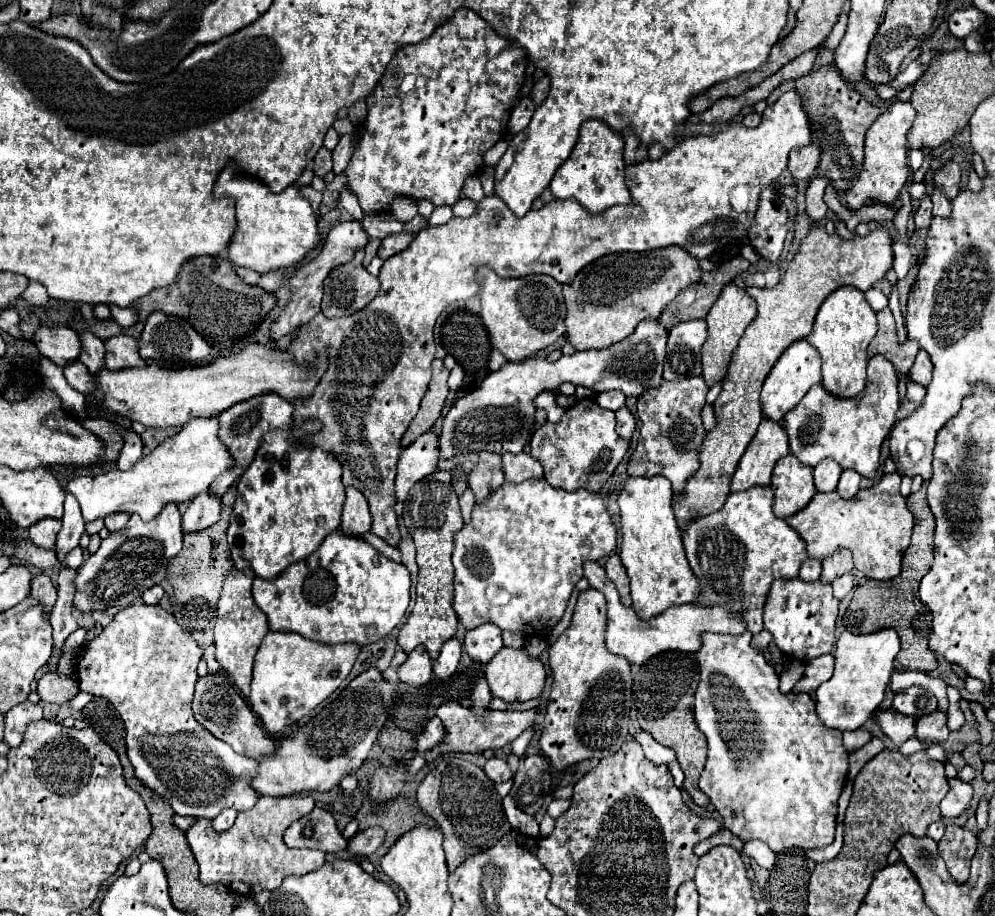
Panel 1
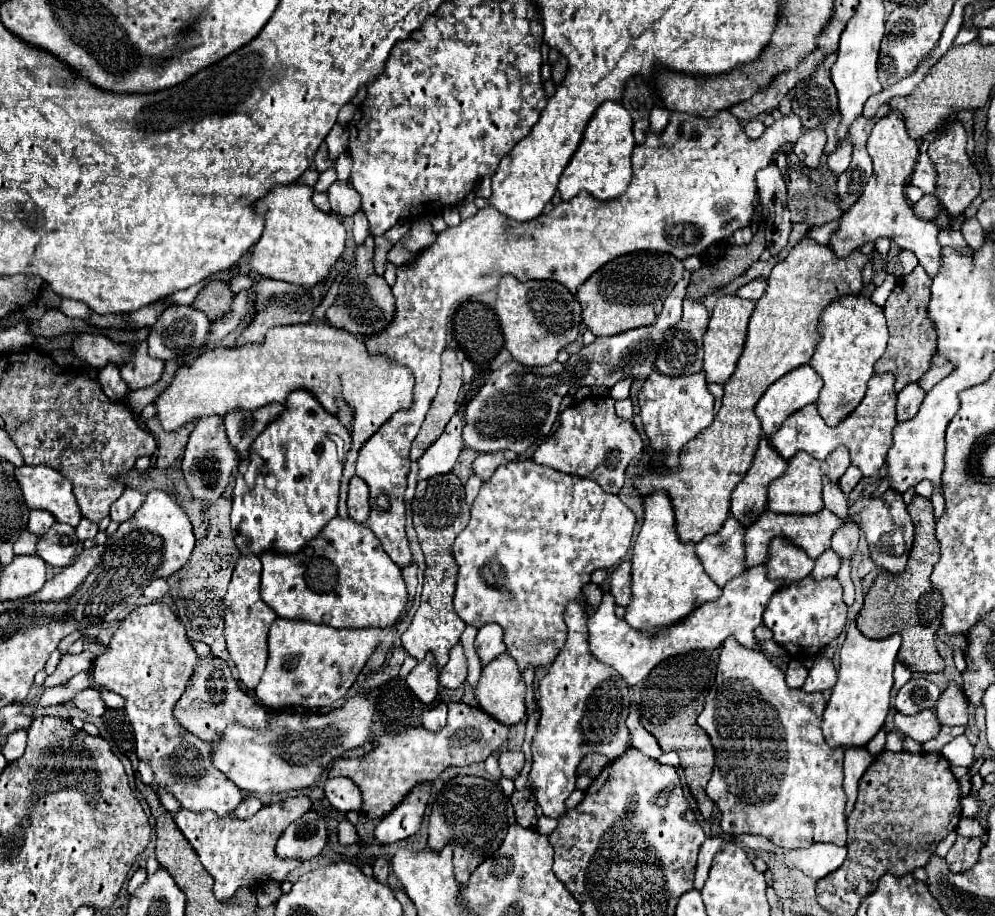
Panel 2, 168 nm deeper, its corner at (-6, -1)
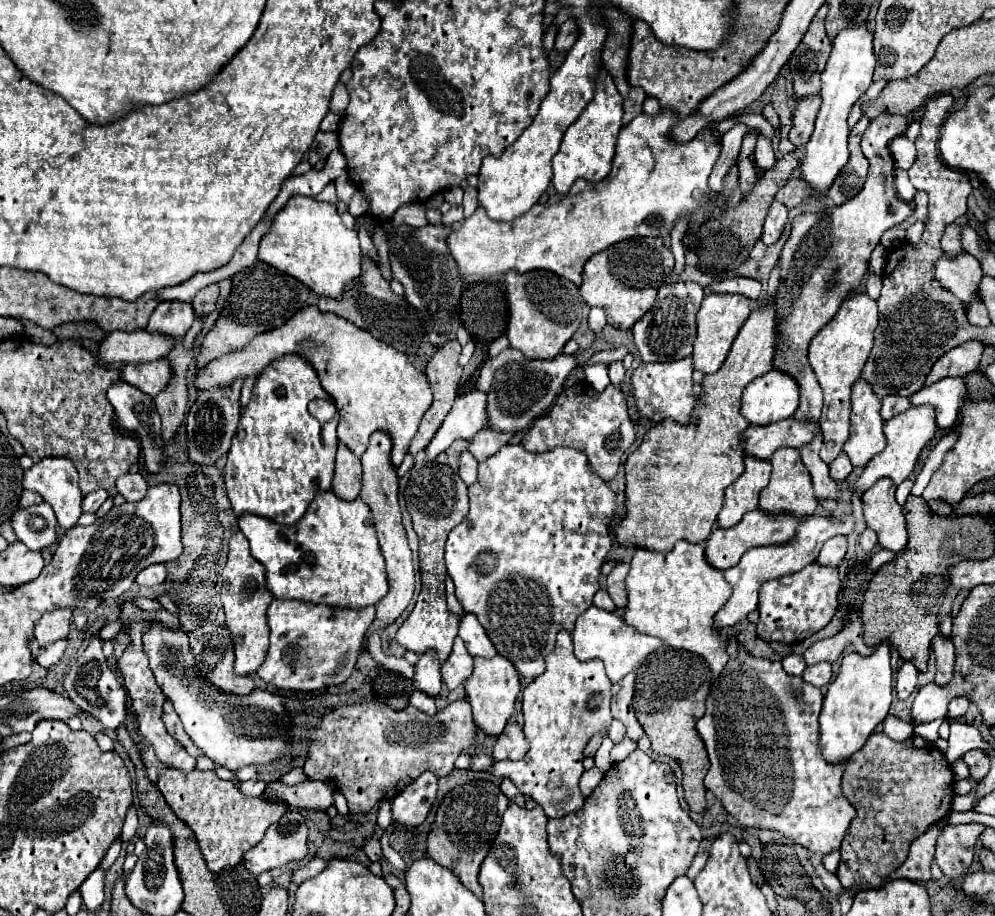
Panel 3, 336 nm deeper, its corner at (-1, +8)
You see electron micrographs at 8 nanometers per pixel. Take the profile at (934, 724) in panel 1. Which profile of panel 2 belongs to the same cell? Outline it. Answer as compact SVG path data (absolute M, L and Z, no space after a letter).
M949 684L937 702L937 720L941 726L965 726L969 718L969 704L965 694Z

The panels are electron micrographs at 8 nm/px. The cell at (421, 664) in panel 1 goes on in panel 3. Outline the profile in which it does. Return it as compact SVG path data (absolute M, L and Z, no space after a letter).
M432 649L426 651L424 655L420 655L420 661L416 663L416 675L414 675L416 689L428 693L430 697L436 697L442 687L440 667L442 667L442 663Z

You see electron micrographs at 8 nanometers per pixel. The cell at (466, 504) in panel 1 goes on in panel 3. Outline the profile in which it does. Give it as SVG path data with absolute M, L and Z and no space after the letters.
M464 449L464 453L460 455L460 477L466 485L472 485L476 481L476 467L478 467L478 461L472 457L472 453L468 449Z

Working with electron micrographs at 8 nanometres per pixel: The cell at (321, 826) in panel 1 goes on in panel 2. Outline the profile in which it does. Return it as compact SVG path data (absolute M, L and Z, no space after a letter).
M309 810L297 822L293 822L277 842L277 854L281 858L301 858L309 860L317 856L327 844L327 824L325 818Z

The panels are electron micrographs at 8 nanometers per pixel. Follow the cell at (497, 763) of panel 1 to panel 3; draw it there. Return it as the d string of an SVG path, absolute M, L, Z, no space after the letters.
M508 721L504 731L496 737L496 745L494 745L494 753L492 757L498 761L502 759L510 759L510 761L518 761L526 755L528 751L528 739L522 731L522 727L516 721Z

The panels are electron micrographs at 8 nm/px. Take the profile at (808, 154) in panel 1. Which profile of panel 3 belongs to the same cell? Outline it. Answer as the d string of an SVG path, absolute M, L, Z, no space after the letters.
M810 95L810 97L802 97L796 101L796 109L792 113L792 129L790 129L790 141L796 147L802 147L808 143L820 103L822 103L820 95Z

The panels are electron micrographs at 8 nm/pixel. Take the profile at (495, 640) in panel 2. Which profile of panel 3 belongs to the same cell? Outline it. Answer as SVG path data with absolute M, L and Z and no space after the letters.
M464 615L460 619L458 637L466 643L466 649L472 657L476 657L476 655L494 657L496 655L492 641L488 639L488 635L484 633L484 627L478 623L478 619L474 615Z

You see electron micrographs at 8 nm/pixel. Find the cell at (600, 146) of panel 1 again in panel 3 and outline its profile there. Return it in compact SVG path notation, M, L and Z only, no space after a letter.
M600 63L600 75L594 85L594 97L580 113L578 121L574 121L568 127L560 143L560 149L554 155L554 177L552 177L554 189L558 193L568 193L572 183L580 177L586 181L602 181L610 173L614 145L620 127L622 127L622 95L616 91L612 75Z

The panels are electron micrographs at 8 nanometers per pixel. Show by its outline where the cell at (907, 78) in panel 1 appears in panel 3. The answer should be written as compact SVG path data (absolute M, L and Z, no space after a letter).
M860 25L854 29L844 29L838 33L838 37L832 43L832 55L826 63L826 69L820 73L820 81L822 81L822 107L818 111L818 127L814 129L814 135L810 137L808 145L806 145L806 153L804 153L804 161L800 165L800 179L814 189L816 195L826 193L830 189L830 185L834 183L834 179L838 177L840 169L848 163L848 115L852 105L858 101L858 97L872 85L872 73L874 73L874 51L873 51L873 33L868 31L868 25Z

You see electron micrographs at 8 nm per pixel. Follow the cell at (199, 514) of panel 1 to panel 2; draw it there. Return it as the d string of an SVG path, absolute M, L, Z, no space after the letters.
M217 416L217 418L205 418L197 422L195 430L189 436L189 442L185 446L185 456L183 456L183 476L189 484L193 500L199 500L207 508L211 508L223 496L229 484L229 478L233 474L233 468L237 468L237 464L239 464L239 458L227 442L223 418Z

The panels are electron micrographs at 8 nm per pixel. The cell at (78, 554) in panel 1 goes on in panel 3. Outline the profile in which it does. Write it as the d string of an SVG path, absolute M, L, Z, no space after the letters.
M44 501L28 509L18 509L10 517L10 523L18 541L32 551L42 551L56 541L56 517Z

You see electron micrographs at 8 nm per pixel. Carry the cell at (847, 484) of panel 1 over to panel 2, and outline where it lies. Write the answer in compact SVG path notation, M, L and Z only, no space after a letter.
M849 466L849 470L841 476L841 480L839 480L839 488L845 492L845 494L849 494L855 486L857 486L857 482L861 480L861 470L859 468L855 468L855 466Z

